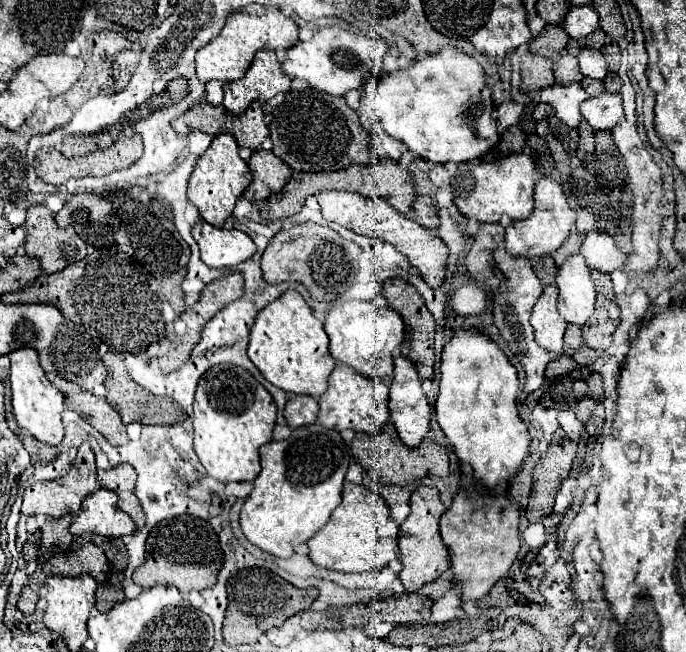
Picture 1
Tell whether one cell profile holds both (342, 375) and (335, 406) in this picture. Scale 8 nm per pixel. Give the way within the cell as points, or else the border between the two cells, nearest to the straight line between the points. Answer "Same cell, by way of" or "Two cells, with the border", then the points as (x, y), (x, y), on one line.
Same cell, by way of (354, 394)

